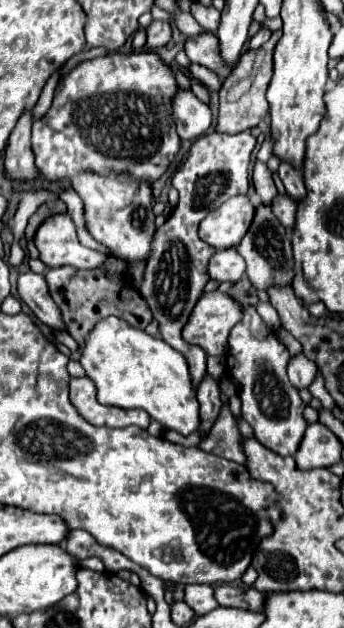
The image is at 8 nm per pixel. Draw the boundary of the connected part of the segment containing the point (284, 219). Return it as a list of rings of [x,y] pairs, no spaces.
[[[276,196],[272,202],[272,212],[280,220],[284,228],[290,228],[296,224],[296,202],[292,202],[290,196]]]

